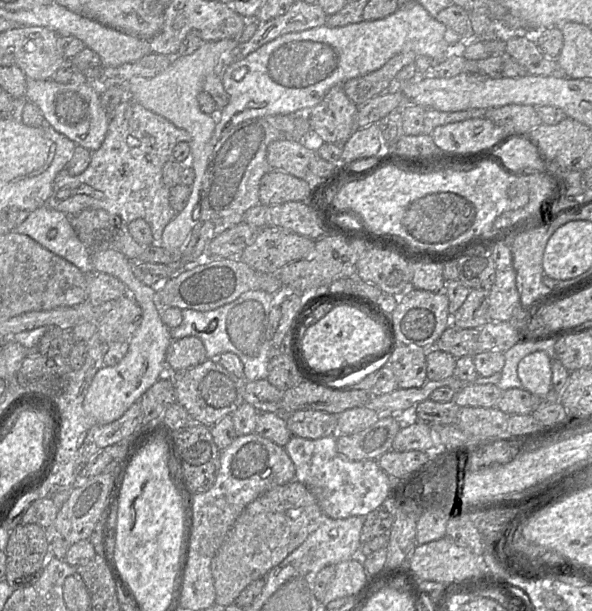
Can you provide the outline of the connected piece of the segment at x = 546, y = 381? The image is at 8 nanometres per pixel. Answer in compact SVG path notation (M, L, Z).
M543 351L525 356L518 364L517 374L523 389L539 398L552 397L553 358Z

